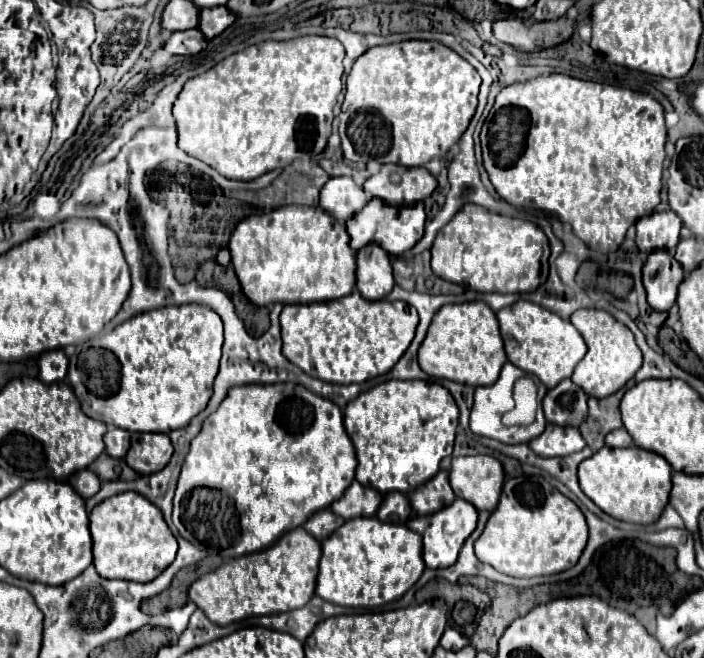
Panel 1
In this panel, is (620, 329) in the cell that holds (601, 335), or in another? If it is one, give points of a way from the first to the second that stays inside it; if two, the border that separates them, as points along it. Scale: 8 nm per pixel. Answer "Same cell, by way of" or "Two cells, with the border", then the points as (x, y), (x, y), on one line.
Same cell, by way of (611, 333)

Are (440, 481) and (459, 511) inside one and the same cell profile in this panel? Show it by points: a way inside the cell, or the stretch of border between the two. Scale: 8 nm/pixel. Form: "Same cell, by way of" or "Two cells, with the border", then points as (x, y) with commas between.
Two cells, with the border (412, 514), (418, 516), (427, 516), (431, 513), (439, 512), (439, 509), (446, 508), (447, 505), (453, 504), (457, 499)

